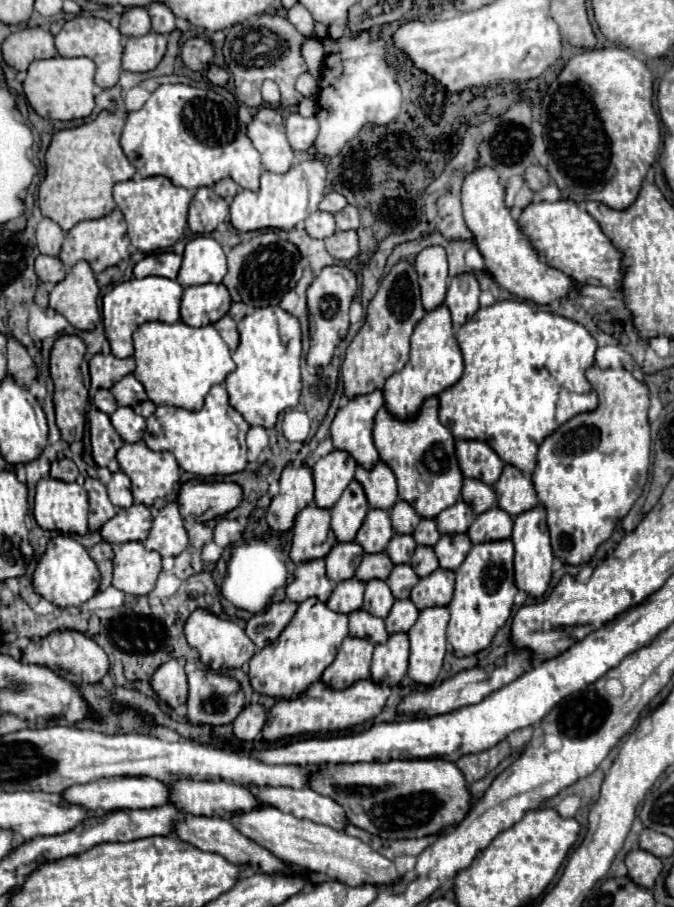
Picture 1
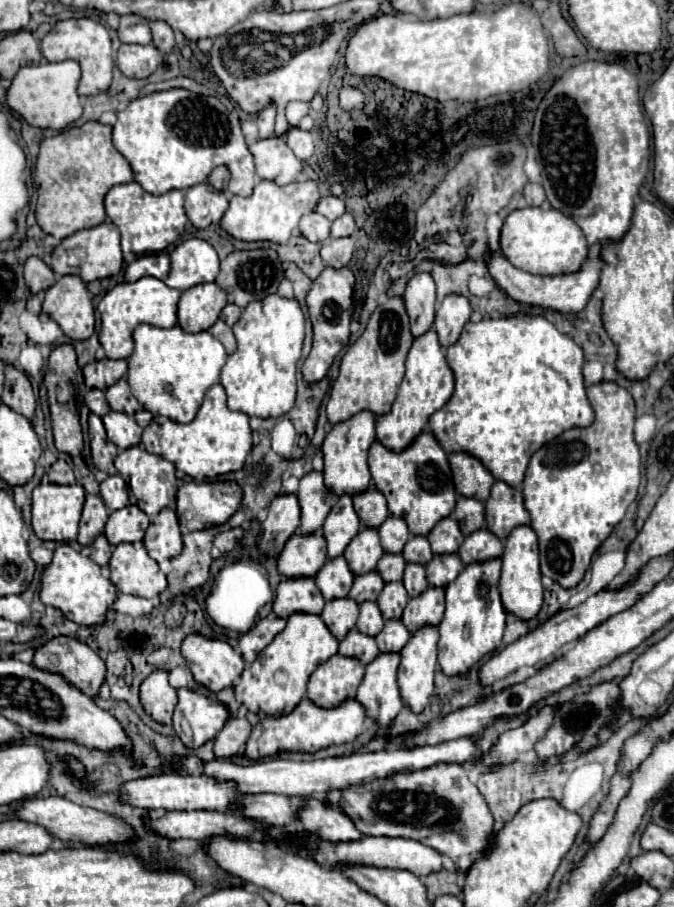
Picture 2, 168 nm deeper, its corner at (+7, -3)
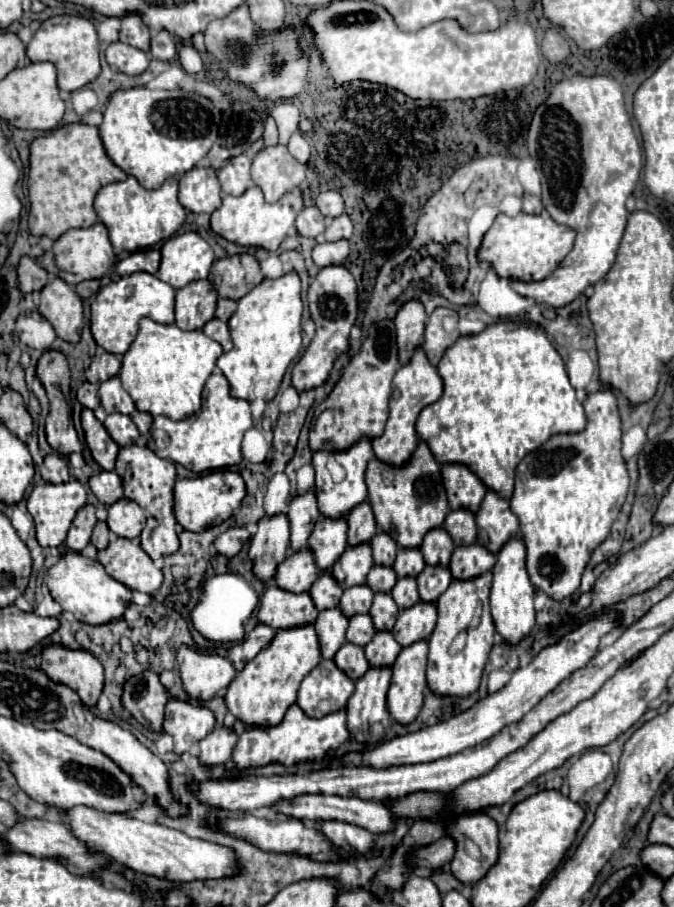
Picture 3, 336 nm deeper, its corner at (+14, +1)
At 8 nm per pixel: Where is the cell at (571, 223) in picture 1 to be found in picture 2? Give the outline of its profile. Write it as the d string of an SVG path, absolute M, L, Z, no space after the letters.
M524 207L512 211L500 229L502 255L518 269L532 275L560 275L574 273L588 255L588 243L574 219L556 209Z

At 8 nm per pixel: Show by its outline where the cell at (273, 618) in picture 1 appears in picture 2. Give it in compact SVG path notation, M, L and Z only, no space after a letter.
M268 615L266 619L260 619L248 633L244 633L238 643L244 661L252 663L258 657L258 653L284 629L284 623L286 621L276 615Z

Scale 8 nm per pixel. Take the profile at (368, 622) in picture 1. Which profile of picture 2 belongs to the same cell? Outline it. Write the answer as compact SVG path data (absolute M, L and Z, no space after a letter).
M352 629L344 641L340 641L340 655L344 657L354 657L358 659L362 665L368 665L372 659L376 659L376 655L380 653L376 647L376 639L368 637L356 629Z

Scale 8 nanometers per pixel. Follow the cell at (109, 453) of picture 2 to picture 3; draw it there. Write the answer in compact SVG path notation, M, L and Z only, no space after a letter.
M83 409L81 423L83 423L83 431L85 431L85 441L87 441L87 447L91 449L93 459L97 461L97 465L101 469L113 471L119 445L109 437L103 423L93 415L91 409Z

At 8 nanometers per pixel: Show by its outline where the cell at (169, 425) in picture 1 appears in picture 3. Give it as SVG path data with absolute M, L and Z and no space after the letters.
M213 373L203 389L203 403L197 413L183 421L155 417L147 433L147 447L161 459L171 459L193 473L207 469L221 469L241 463L241 439L253 427L249 403L229 395L229 383L221 373Z

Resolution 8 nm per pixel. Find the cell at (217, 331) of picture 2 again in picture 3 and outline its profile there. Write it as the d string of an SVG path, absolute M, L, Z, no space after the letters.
M211 319L209 323L205 323L203 333L205 333L207 337L215 339L215 341L223 347L223 351L229 351L229 349L233 347L233 341L231 341L231 337L229 337L227 323L223 323L223 321L219 321L219 319Z

